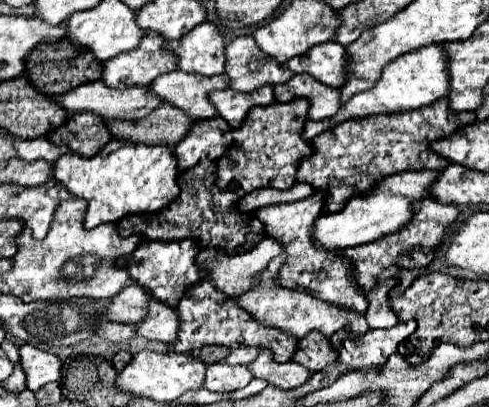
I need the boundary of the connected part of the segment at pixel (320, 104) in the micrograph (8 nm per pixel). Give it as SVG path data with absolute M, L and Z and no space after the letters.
M296 74L286 84L278 84L274 88L276 102L290 102L294 98L308 98L312 102L312 110L308 112L310 120L322 120L332 118L340 108L340 90L322 84L310 74Z

